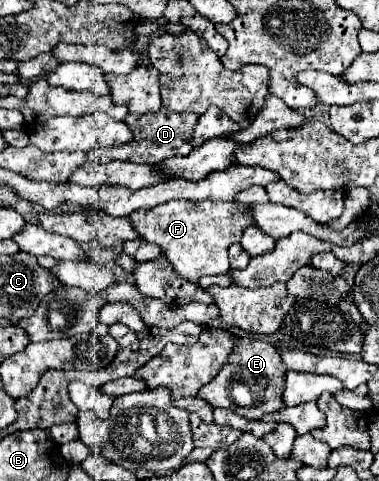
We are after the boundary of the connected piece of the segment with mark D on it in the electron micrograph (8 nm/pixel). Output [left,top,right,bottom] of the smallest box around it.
[90,110,198,164]

